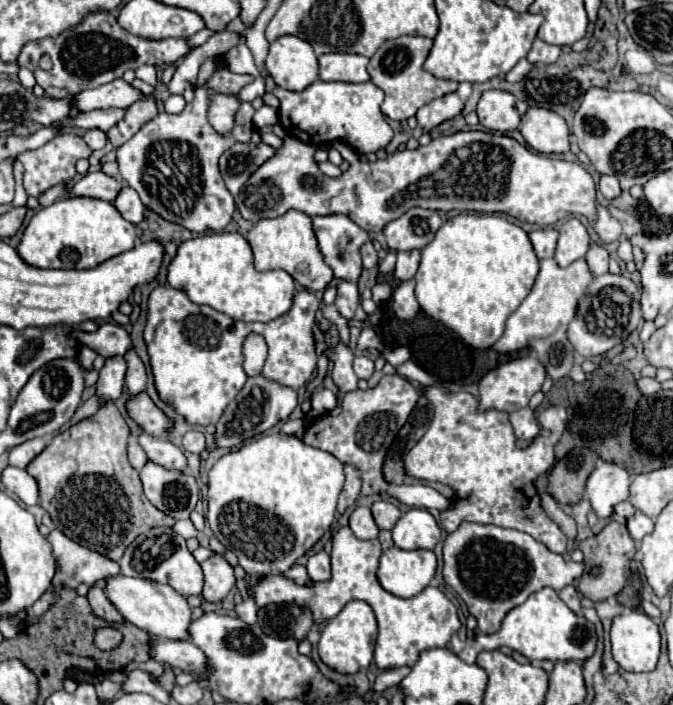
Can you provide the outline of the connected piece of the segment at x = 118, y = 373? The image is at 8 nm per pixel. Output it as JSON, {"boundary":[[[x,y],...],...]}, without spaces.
{"boundary":[[[109,357],[105,359],[103,369],[99,371],[99,381],[97,381],[97,397],[103,401],[109,399],[119,399],[121,389],[125,385],[125,369],[127,365],[123,363],[123,357]]]}

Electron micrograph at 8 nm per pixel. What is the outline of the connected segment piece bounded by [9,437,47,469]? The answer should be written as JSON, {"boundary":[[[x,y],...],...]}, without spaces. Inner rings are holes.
{"boundary":[[[35,437],[35,439],[29,439],[29,441],[13,447],[9,451],[9,465],[25,469],[27,463],[31,459],[35,459],[35,455],[39,455],[39,451],[43,451],[43,447],[47,447],[47,439],[45,437]]]}

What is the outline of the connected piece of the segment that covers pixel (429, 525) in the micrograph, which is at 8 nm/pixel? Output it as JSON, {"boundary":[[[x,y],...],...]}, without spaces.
{"boundary":[[[409,509],[393,527],[393,543],[399,549],[433,549],[439,537],[441,529],[425,509]]]}

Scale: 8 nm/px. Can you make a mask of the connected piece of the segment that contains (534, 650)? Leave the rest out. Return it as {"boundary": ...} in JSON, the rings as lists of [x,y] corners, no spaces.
{"boundary":[[[543,587],[541,591],[529,595],[529,599],[517,607],[513,607],[497,633],[490,635],[479,634],[467,645],[459,657],[467,663],[475,663],[481,651],[492,651],[499,647],[509,647],[519,651],[529,659],[549,659],[549,661],[575,661],[583,663],[595,651],[595,627],[585,617],[575,615],[551,587]]]}

